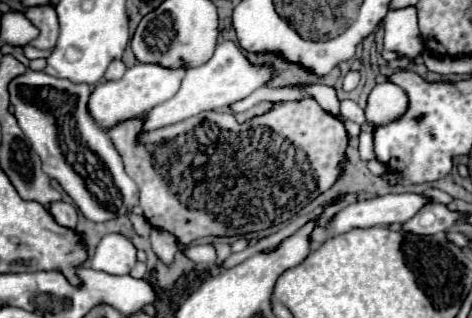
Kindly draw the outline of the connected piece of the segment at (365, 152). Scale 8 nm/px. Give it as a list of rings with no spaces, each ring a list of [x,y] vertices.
[[[361,132],[361,136],[359,136],[359,154],[365,162],[373,158],[373,140],[371,140],[371,134],[367,134],[367,132]]]

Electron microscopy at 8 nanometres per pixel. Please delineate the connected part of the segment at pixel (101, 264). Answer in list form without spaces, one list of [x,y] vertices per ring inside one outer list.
[[[107,234],[97,246],[91,268],[113,276],[125,276],[137,264],[137,248],[123,234]]]

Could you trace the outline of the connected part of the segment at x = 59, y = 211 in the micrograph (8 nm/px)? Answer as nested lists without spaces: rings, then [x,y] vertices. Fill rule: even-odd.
[[[51,202],[49,206],[49,212],[53,214],[53,218],[61,224],[61,226],[67,226],[67,228],[75,228],[77,226],[77,208],[67,204],[67,202]]]

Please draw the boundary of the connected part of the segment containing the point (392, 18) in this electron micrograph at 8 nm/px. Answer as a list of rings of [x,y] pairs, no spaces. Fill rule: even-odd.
[[[417,8],[389,10],[383,20],[385,50],[395,50],[399,58],[415,58],[423,52],[423,38],[417,24]]]

